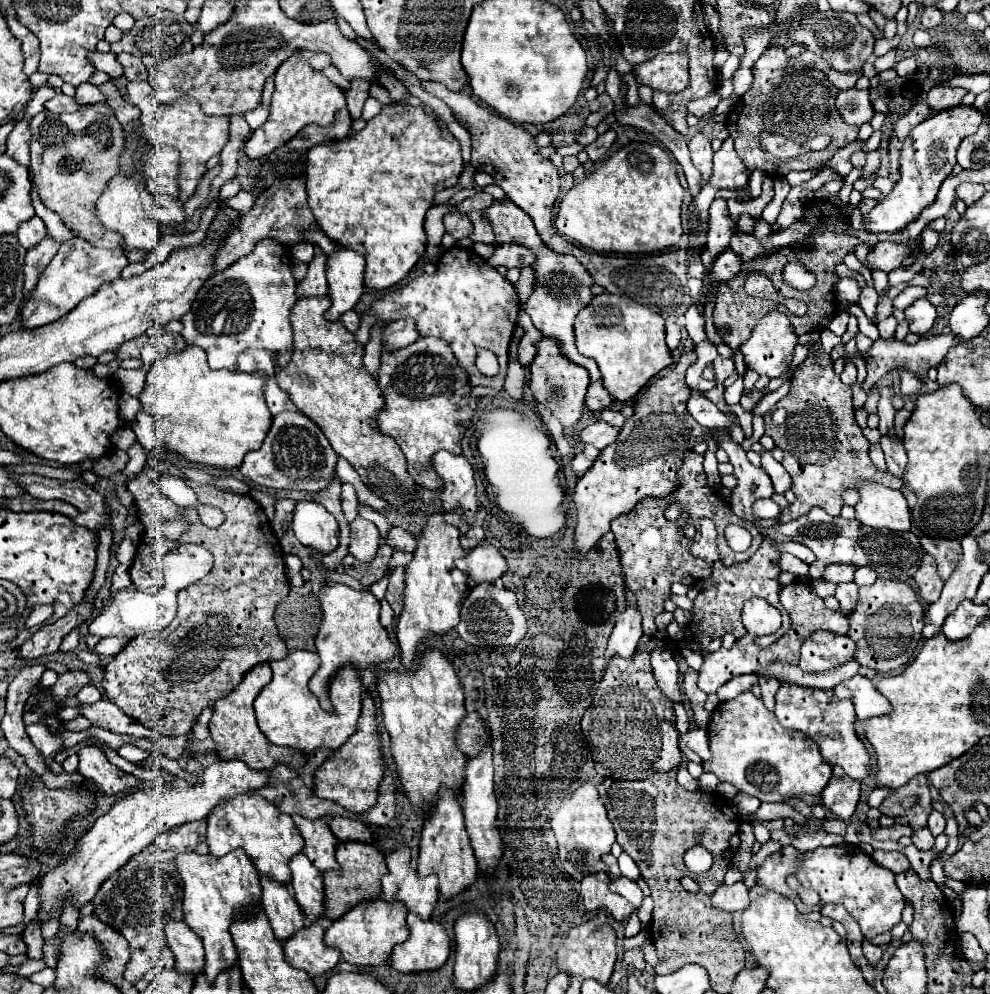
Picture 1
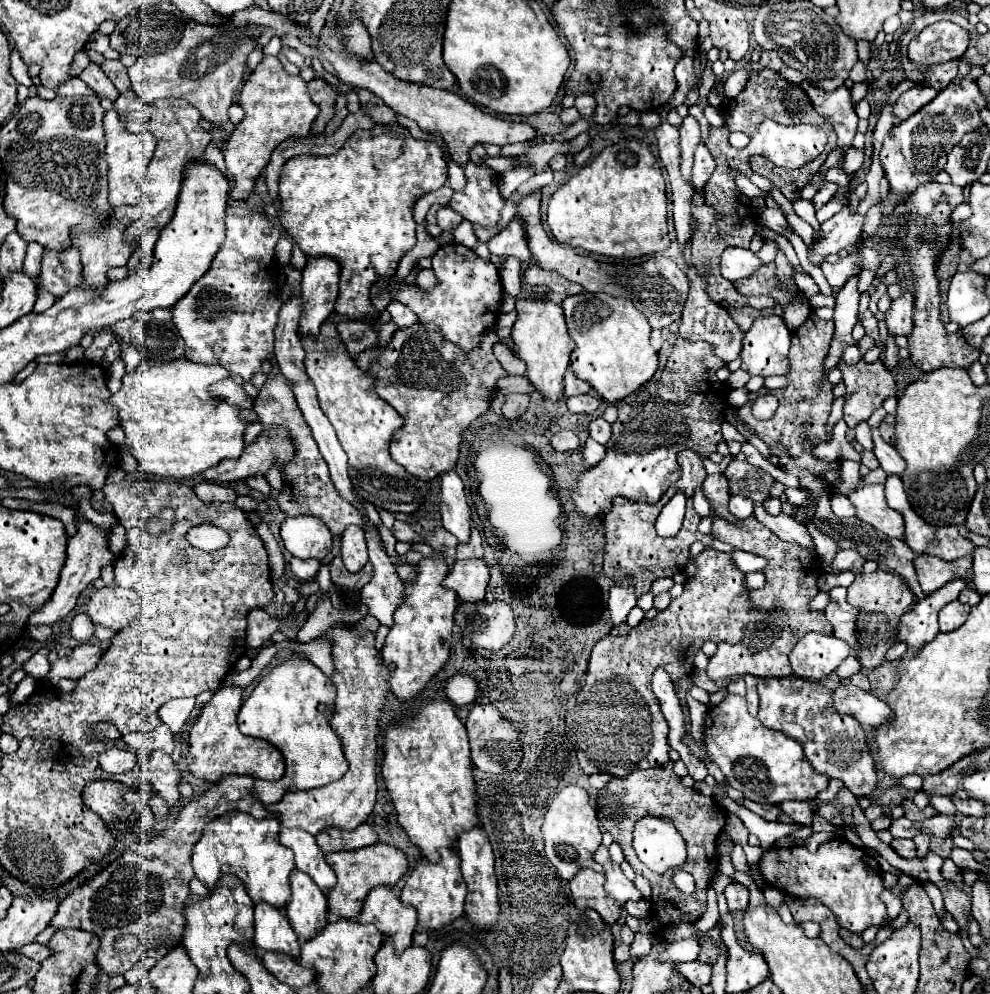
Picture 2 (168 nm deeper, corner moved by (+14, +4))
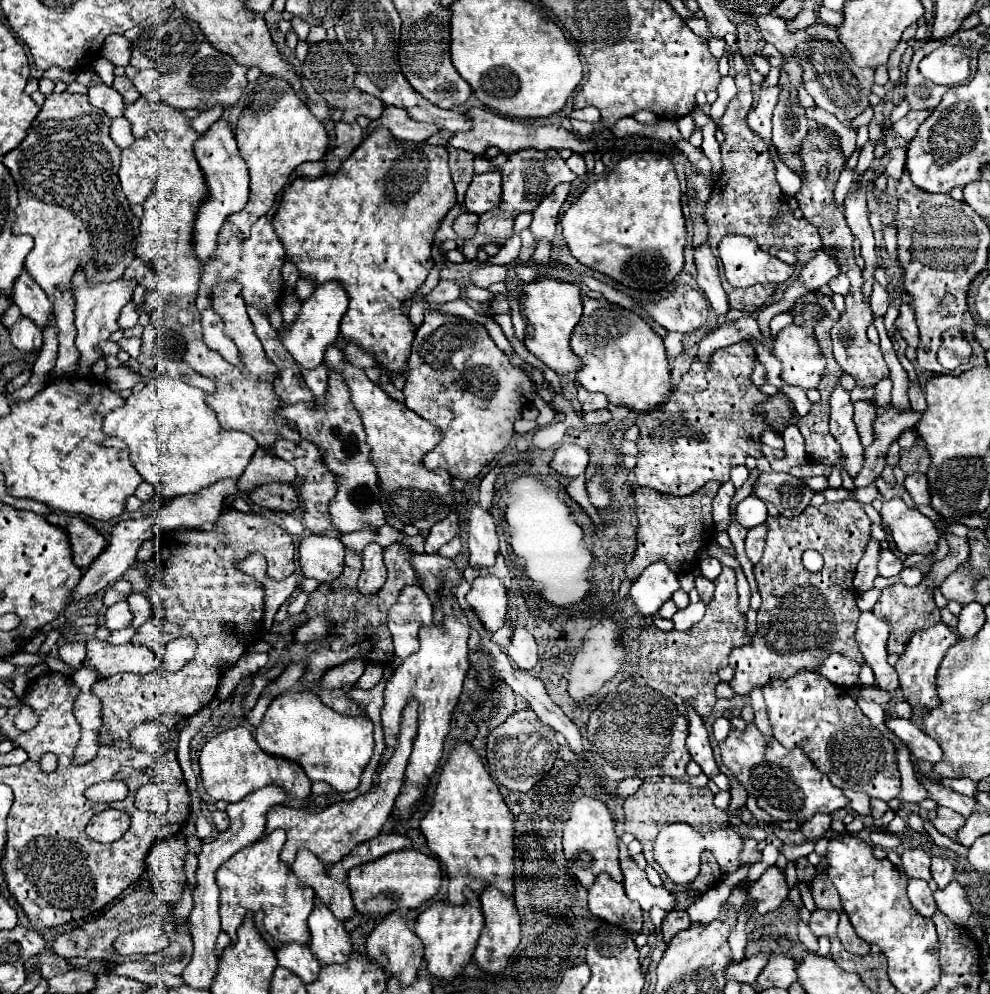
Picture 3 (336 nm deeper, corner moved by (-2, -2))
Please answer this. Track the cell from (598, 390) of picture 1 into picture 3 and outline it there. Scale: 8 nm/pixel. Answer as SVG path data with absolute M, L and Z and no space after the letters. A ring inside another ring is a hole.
M602 409L602 411L584 413L582 419L584 419L584 423L588 423L588 425L596 425L596 423L608 423L608 421L612 419L612 415L610 415L608 409Z

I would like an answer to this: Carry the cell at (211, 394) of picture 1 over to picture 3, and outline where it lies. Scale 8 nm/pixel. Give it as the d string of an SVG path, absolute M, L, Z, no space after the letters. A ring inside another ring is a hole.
M150 379L146 381L140 393L132 393L126 399L126 405L110 411L104 417L102 429L110 437L118 437L126 443L130 453L130 463L140 473L140 477L156 489L164 499L172 499L186 493L196 493L208 485L214 485L220 479L238 479L246 465L250 463L258 443L242 431L226 431L220 427L216 415L212 415L212 407L206 403L206 393L186 385L176 379Z

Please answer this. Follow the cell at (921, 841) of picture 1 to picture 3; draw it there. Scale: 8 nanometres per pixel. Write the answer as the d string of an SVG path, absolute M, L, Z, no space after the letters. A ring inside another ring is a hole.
M914 847L914 849L906 849L902 853L902 867L908 879L924 879L930 881L930 853Z

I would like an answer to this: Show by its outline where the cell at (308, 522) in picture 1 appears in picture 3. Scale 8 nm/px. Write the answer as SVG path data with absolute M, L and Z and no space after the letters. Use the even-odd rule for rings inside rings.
M310 535L300 543L300 567L304 577L312 577L318 583L332 583L342 575L344 569L344 545L340 539L330 539L324 535Z

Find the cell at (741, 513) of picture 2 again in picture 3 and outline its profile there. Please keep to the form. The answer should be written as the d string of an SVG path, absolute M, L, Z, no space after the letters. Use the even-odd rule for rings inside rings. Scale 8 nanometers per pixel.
M756 495L746 497L742 503L738 503L738 507L734 511L736 523L740 523L746 529L752 529L756 525L762 525L766 521L766 517L768 517L766 507L764 507L764 503Z

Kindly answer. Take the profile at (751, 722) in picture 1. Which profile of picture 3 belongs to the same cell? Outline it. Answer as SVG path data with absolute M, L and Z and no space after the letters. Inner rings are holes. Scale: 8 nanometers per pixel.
M748 725L744 733L732 729L730 735L720 741L720 757L738 783L756 795L758 807L776 821L806 821L816 813L832 815L850 803L844 793L812 765L802 749L786 749L774 741L774 737L764 737L754 725Z

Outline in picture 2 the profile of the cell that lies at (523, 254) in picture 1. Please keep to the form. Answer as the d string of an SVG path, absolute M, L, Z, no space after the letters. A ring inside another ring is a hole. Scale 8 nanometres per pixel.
M516 219L510 221L510 225L506 229L502 229L498 235L494 235L488 241L488 249L492 255L500 255L500 257L512 255L512 257L520 259L522 263L530 261L530 251L524 241L524 231Z

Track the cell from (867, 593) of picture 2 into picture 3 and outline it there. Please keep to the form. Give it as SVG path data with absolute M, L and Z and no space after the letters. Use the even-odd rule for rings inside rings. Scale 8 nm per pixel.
M946 535L948 539L948 545L950 545L950 553L944 557L944 559L938 560L933 563L932 569L928 575L924 575L922 583L916 585L916 587L906 587L902 583L898 585L890 585L882 591L882 597L878 599L876 607L874 607L874 615L882 617L888 625L890 625L890 639L888 639L888 653L898 653L902 655L910 637L916 633L916 631L922 631L922 629L928 629L936 623L940 623L940 609L936 607L934 603L934 591L942 585L942 581L954 573L970 555L970 547L968 547L968 541L962 539L962 537L956 537L956 535Z

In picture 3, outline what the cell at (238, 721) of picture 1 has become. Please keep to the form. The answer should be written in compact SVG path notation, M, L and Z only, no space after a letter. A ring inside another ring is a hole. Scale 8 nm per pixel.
M246 727L228 729L208 741L200 753L200 769L204 789L214 801L238 803L244 795L250 795L266 785L282 787L288 799L306 799L310 795L310 781L302 767L292 761L264 753Z

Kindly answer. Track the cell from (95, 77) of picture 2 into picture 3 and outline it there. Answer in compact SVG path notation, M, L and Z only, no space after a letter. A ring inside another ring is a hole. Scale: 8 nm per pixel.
M100 83L96 87L90 87L88 91L88 101L102 109L110 119L114 117L122 117L122 111L124 111L124 103L122 103L122 97L120 93L116 93L112 87Z

